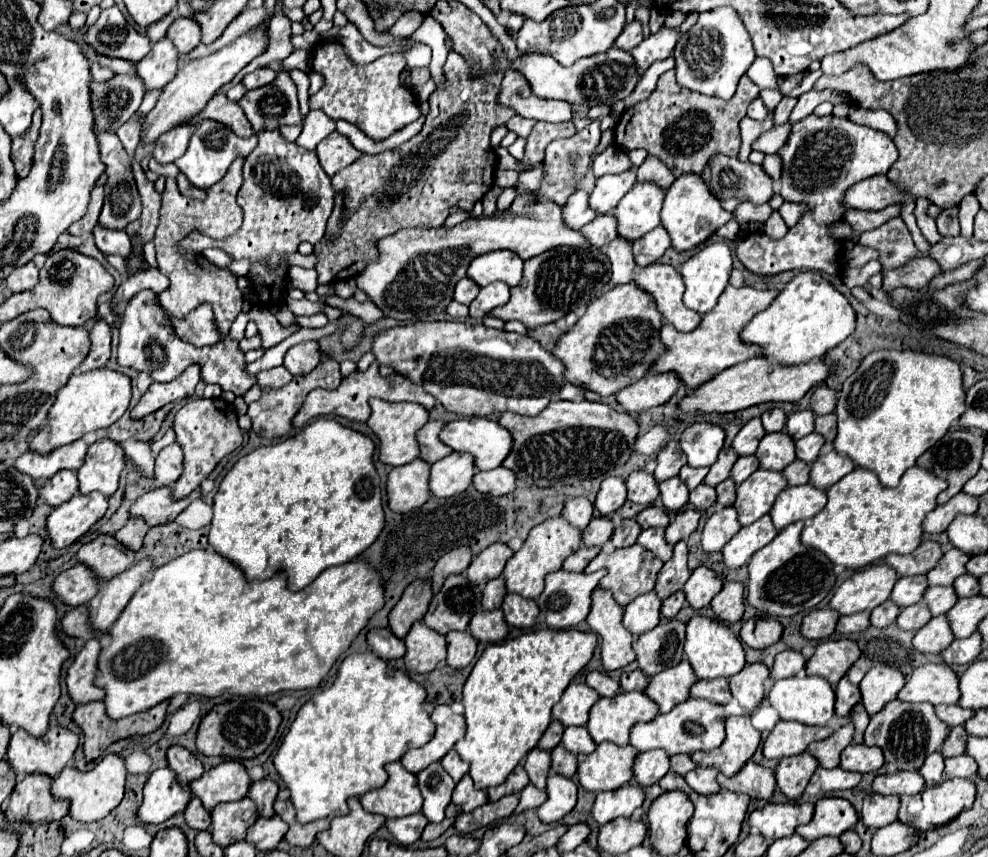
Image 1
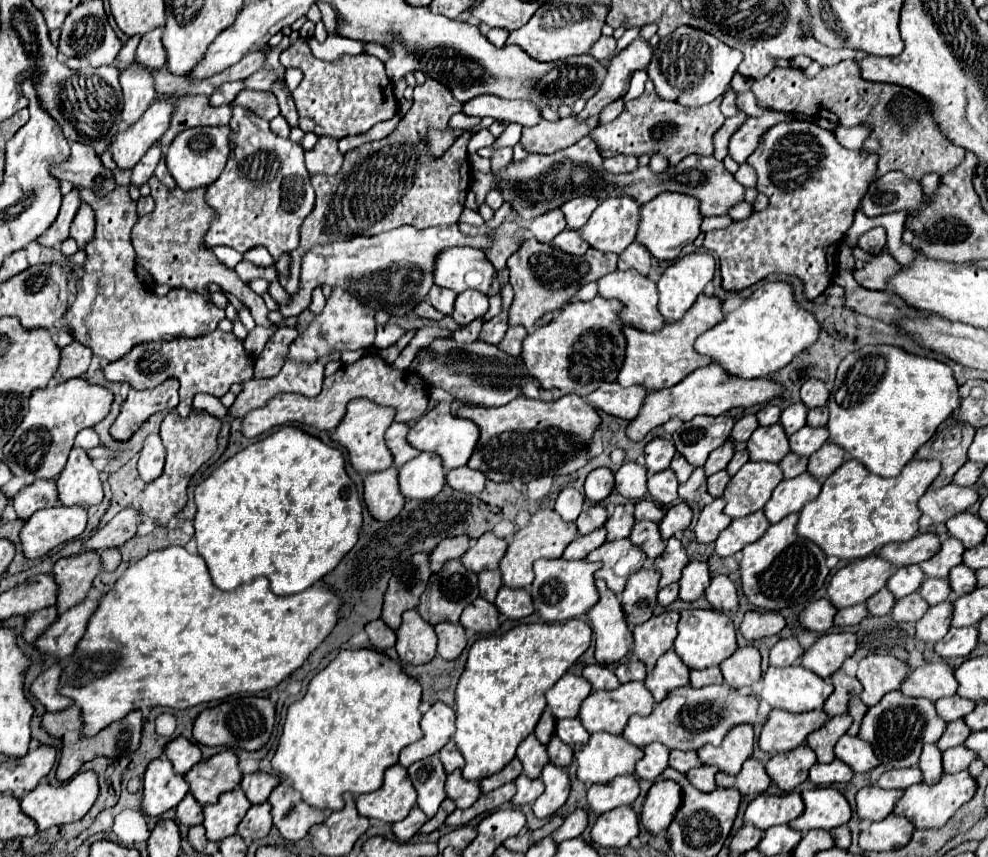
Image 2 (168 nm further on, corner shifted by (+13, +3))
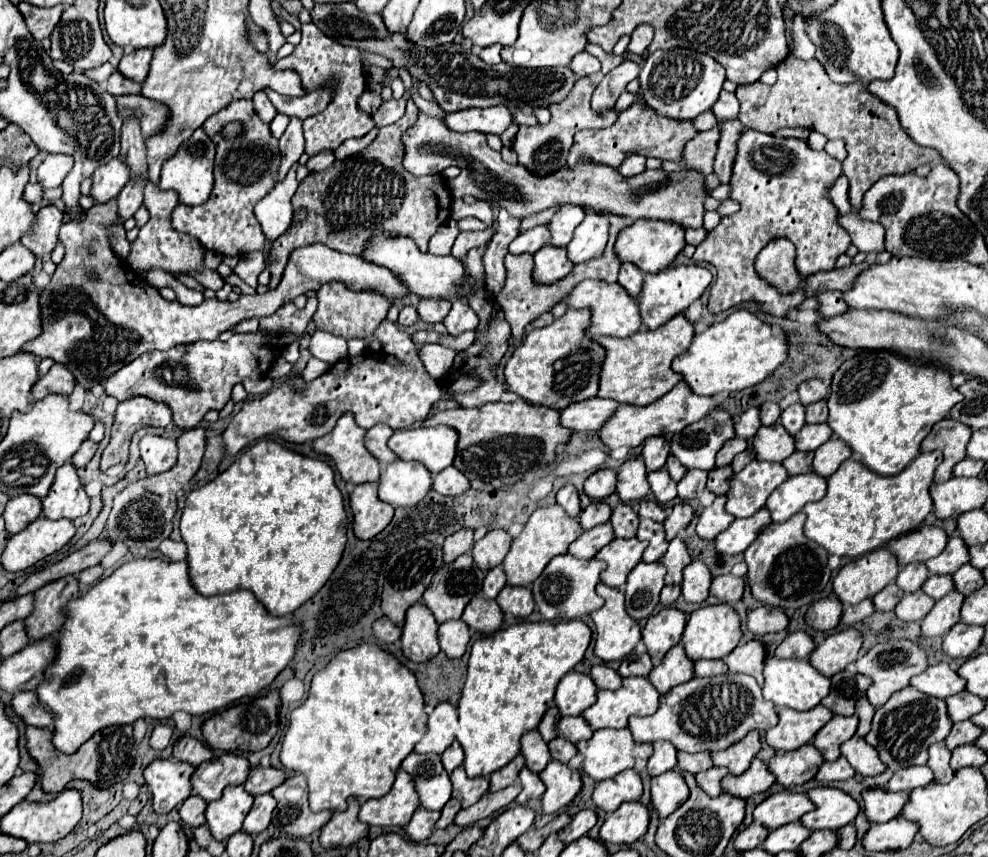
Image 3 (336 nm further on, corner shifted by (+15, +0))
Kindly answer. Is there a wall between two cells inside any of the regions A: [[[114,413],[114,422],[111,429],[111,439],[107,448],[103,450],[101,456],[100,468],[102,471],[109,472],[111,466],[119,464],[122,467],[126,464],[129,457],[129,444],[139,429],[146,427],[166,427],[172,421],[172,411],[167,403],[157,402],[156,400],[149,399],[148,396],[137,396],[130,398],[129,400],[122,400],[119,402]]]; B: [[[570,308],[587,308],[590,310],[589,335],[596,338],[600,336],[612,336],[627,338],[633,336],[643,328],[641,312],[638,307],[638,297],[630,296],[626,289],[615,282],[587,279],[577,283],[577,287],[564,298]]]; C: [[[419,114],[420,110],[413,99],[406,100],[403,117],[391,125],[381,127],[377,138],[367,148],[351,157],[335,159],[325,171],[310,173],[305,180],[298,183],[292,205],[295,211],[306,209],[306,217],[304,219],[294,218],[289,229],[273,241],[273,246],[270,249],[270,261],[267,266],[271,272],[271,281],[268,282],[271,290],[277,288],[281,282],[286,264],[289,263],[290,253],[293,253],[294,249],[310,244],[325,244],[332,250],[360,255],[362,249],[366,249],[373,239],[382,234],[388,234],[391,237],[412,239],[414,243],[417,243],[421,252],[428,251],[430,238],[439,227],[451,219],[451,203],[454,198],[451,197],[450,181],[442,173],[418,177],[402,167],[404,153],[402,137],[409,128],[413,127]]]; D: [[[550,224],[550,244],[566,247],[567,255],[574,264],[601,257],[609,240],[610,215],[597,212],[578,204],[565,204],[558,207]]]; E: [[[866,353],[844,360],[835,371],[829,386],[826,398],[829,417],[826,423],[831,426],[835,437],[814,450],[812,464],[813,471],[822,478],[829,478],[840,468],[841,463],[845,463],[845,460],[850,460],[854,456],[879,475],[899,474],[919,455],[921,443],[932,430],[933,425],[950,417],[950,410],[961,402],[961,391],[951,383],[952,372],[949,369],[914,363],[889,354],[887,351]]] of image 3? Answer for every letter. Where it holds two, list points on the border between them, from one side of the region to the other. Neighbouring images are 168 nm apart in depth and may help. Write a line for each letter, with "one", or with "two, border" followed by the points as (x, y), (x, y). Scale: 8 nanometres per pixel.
A: one
B: one
C: one
D: two, border (587, 208), (583, 219), (576, 226), (572, 238), (566, 244), (566, 247)
E: two, border (834, 437), (839, 438), (854, 455)

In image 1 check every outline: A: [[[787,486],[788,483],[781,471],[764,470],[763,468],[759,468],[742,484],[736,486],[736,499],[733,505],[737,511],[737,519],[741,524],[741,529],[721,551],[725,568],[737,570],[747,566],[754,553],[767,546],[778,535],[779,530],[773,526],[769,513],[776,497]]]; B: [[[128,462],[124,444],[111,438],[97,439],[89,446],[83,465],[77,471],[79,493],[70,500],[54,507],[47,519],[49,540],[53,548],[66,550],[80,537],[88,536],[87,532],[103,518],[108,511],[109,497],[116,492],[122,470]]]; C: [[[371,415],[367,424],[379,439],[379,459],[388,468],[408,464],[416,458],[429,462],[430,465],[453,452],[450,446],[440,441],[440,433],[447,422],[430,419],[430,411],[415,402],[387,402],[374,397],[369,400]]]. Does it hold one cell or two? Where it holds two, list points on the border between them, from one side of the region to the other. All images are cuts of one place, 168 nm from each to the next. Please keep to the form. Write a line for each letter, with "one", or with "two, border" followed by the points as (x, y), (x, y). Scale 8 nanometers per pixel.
A: two, border (768, 514), (765, 513), (748, 525), (741, 527)
B: two, border (79, 493), (88, 493), (96, 490), (108, 497)
C: two, border (429, 418), (416, 435), (419, 444), (419, 456)

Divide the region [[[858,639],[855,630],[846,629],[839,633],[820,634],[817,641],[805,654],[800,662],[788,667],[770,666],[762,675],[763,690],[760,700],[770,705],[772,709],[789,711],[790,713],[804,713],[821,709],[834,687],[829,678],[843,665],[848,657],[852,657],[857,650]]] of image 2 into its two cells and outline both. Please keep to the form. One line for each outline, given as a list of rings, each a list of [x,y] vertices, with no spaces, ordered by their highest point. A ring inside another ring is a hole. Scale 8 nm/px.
[[[846,629],[839,633],[820,634],[817,641],[801,656],[800,665],[822,679],[829,679],[857,650],[855,630]]]
[[[800,663],[788,665],[788,667],[770,666],[762,675],[762,684],[760,700],[770,705],[772,709],[785,710],[790,713],[804,713],[813,711],[813,709],[821,709],[834,690],[829,679],[822,679],[810,669],[802,667]]]

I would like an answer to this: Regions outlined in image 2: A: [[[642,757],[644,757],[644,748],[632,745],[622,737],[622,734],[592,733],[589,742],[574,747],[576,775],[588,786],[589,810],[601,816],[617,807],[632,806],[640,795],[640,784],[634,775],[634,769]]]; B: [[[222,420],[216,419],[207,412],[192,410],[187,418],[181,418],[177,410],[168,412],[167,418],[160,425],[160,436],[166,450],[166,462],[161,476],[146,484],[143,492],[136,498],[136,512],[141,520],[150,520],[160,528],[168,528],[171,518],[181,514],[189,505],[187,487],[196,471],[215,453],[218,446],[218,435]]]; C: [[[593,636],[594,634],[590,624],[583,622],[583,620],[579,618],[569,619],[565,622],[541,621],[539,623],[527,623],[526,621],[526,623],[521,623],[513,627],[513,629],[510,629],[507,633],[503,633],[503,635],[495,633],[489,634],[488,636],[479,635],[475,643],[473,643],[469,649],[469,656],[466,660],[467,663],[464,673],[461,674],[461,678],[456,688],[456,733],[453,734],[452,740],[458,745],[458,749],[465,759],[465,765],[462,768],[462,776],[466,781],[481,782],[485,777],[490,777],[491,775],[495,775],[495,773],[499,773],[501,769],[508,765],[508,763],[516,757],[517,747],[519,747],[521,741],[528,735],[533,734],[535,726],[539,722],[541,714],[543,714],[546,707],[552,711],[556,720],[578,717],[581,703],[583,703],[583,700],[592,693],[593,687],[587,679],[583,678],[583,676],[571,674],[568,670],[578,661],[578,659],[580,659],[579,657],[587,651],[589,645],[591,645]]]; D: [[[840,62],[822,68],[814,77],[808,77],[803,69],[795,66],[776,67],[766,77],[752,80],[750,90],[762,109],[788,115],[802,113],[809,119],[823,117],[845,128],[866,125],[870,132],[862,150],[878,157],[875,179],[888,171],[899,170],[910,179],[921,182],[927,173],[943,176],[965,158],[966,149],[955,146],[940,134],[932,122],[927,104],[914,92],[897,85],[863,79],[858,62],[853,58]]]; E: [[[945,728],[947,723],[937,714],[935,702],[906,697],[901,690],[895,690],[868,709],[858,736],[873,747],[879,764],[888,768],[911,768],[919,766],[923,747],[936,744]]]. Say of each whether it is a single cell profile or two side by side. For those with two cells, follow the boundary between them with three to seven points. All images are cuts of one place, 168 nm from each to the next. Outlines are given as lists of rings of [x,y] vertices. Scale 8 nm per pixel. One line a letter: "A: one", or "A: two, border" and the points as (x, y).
A: two, border (633, 774), (617, 775), (605, 783), (593, 783), (588, 786)
B: one
C: two, border (567, 671), (545, 693), (547, 706)
D: one
E: one

